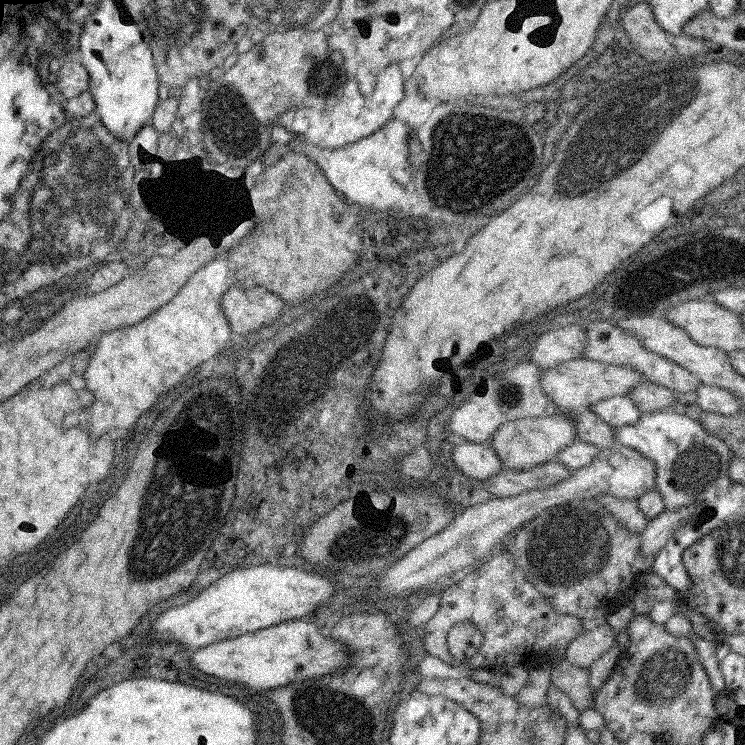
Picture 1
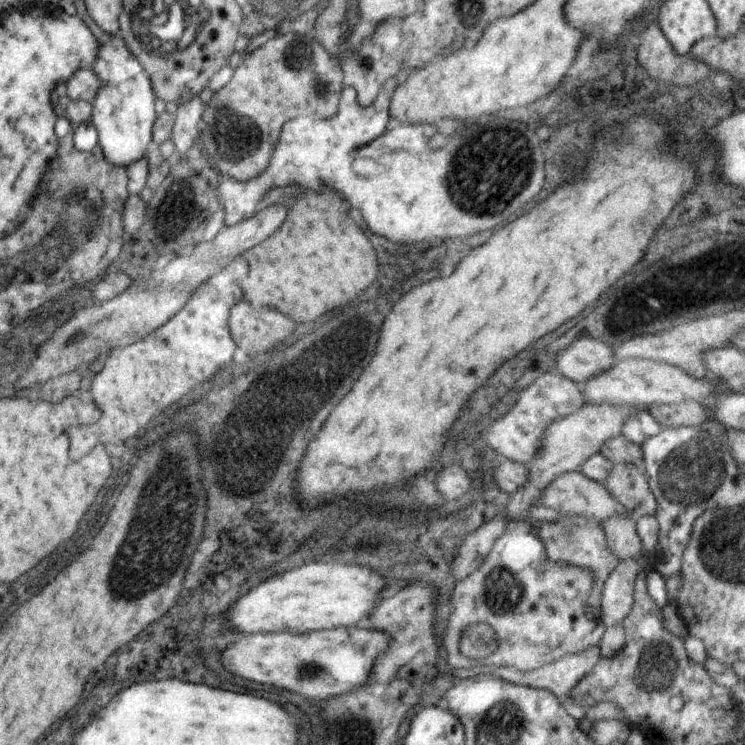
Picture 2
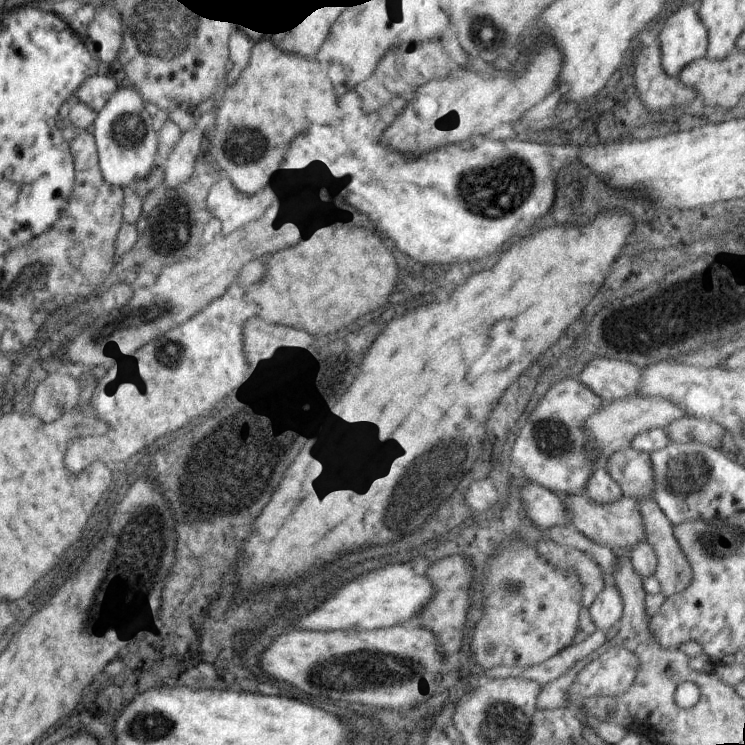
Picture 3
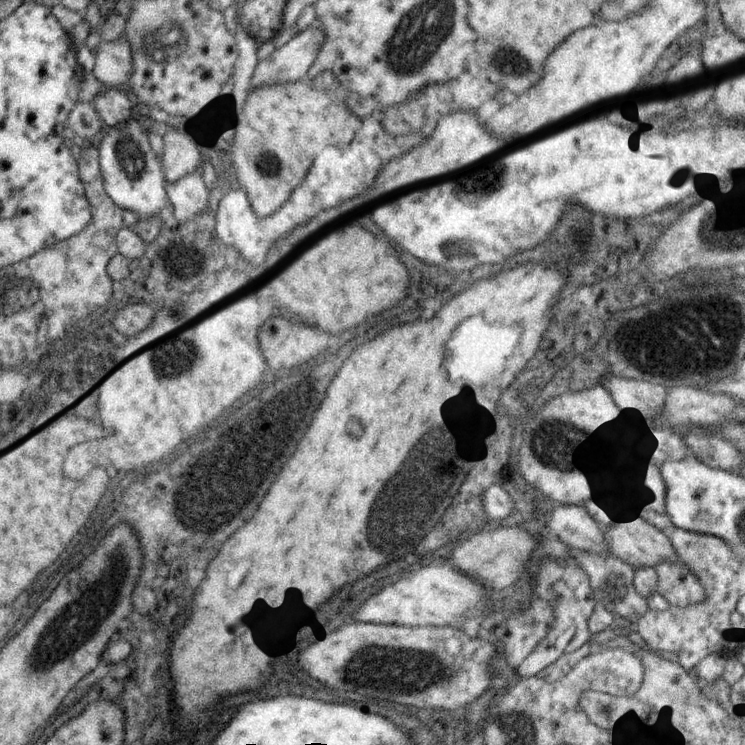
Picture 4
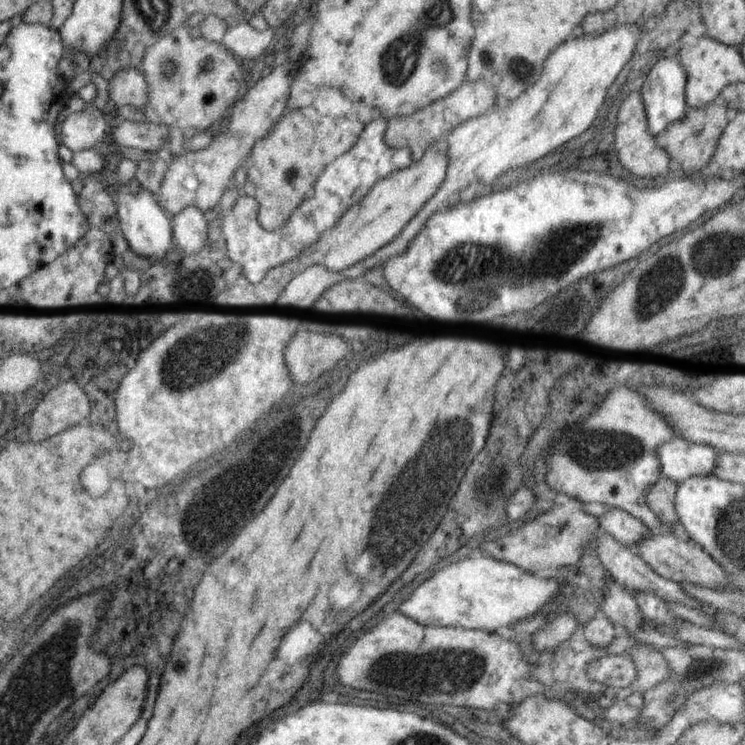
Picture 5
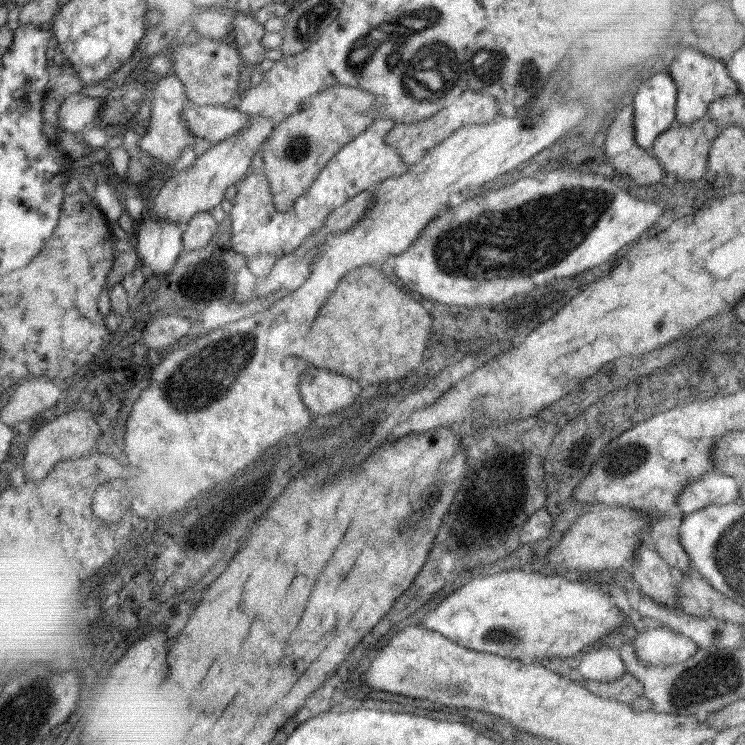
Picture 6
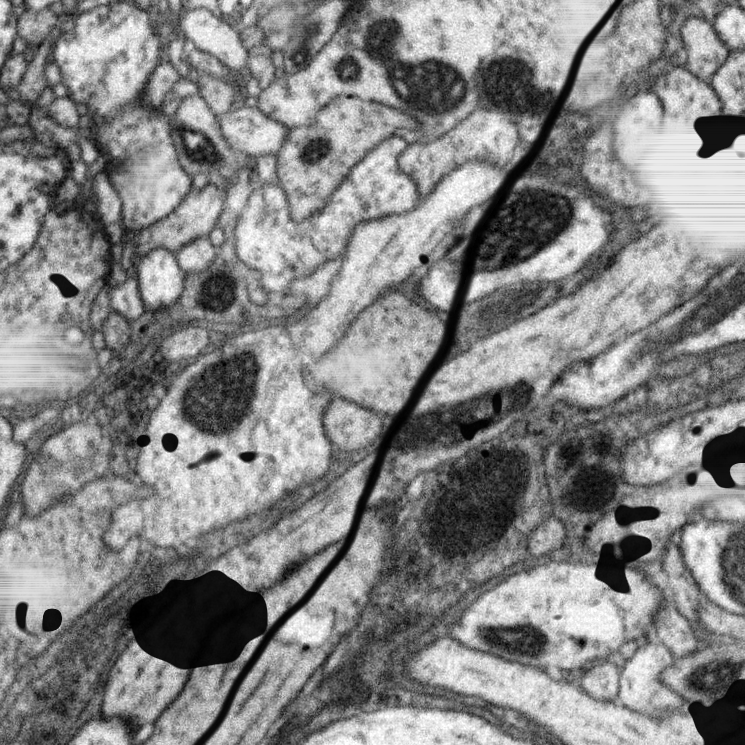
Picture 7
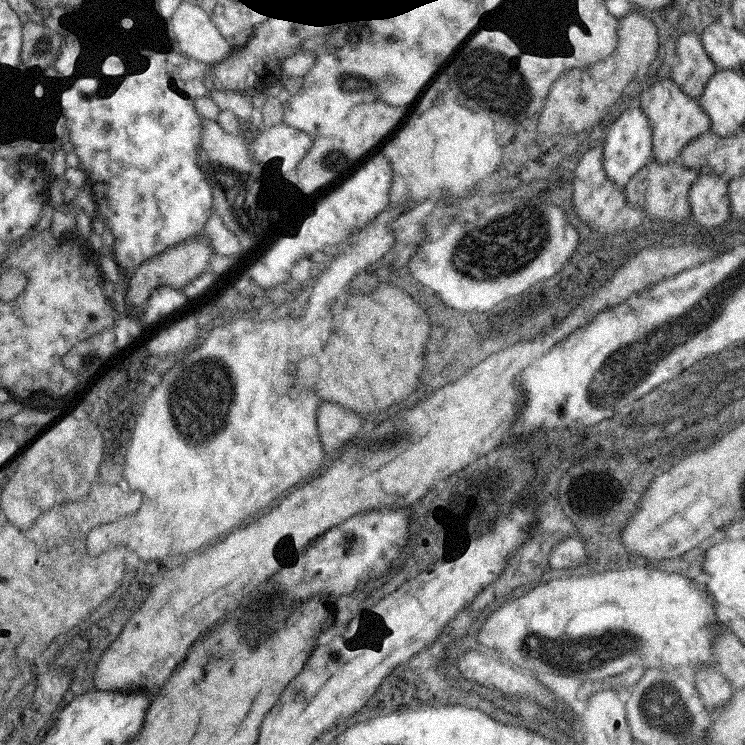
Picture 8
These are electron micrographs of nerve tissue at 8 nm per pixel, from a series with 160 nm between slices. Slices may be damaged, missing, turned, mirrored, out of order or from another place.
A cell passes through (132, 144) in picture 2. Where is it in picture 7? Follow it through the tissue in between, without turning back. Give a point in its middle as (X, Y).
(161, 281)

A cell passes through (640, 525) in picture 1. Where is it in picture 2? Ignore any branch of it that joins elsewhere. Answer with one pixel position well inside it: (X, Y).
(622, 535)

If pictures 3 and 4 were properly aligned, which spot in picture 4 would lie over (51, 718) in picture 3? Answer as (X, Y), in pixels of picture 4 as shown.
(47, 709)

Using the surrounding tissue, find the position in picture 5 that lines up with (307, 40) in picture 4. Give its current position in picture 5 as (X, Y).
(302, 47)

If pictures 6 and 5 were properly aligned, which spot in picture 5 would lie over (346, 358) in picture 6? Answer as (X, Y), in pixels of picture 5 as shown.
(348, 334)

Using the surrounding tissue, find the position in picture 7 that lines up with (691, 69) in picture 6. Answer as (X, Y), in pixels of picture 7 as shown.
(687, 67)

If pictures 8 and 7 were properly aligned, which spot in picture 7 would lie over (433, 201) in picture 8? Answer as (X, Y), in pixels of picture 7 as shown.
(457, 219)

